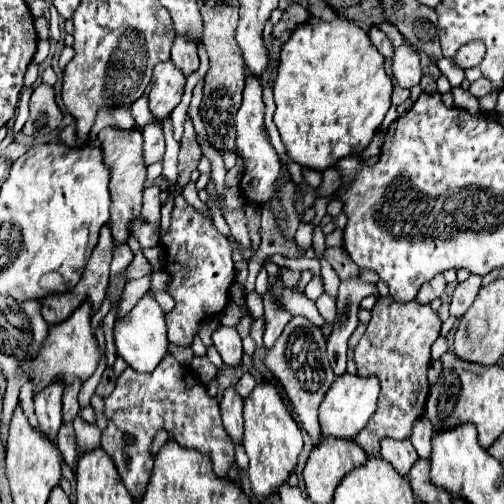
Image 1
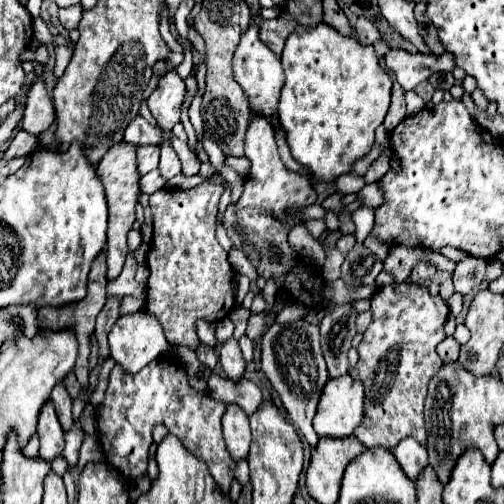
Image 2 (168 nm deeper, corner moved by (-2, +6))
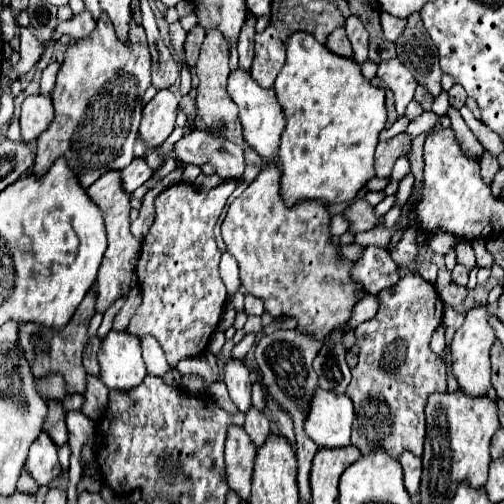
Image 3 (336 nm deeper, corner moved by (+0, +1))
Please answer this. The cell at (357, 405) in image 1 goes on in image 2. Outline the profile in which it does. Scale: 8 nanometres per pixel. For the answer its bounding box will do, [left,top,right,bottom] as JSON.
[314,374,364,438]

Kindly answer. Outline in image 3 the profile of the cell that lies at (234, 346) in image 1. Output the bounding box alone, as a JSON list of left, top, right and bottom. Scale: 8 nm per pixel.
[222,359,252,413]

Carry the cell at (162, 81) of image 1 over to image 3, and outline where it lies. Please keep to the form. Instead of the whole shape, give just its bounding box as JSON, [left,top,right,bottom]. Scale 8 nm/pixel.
[140,89,178,147]

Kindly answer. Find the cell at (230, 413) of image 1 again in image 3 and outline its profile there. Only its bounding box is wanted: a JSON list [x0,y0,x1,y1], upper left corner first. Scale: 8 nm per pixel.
[226,425,256,501]

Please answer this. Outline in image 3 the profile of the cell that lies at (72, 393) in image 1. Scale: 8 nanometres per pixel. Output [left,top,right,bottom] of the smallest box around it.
[44,399,68,447]

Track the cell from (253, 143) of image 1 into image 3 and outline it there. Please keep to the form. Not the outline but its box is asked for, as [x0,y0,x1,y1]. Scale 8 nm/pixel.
[222,161,362,341]

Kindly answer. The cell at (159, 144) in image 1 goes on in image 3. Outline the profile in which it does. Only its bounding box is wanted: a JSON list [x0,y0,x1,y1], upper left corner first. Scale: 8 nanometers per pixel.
[120,159,152,193]

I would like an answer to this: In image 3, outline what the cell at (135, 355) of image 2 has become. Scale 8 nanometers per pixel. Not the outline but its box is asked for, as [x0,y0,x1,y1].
[98,331,146,389]

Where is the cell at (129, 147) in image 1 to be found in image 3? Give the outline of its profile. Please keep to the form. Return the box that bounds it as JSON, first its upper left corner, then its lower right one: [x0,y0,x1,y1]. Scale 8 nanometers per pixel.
[88,171,140,313]

